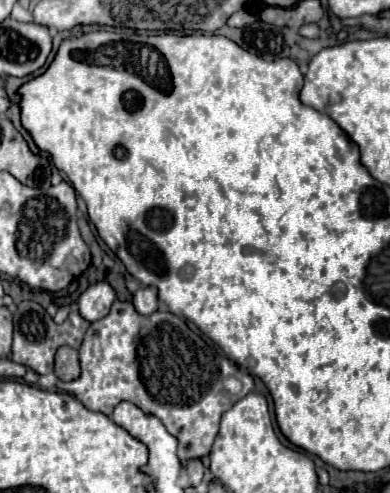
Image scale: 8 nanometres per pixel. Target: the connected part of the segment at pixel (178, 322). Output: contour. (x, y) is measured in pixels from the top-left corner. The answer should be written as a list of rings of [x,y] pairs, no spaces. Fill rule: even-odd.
[[[114,301],[110,313],[104,319],[90,323],[78,353],[80,353],[80,367],[82,367],[80,377],[68,383],[58,381],[56,387],[74,395],[88,409],[104,413],[108,417],[112,415],[114,407],[120,401],[130,401],[136,407],[140,407],[144,413],[158,417],[164,423],[164,427],[178,439],[180,461],[208,455],[218,433],[220,417],[238,399],[254,391],[252,375],[238,369],[226,355],[222,355],[216,349],[214,343],[196,335],[196,331],[190,329],[182,317],[170,315],[170,311],[156,311],[144,317],[144,315],[138,315],[134,305],[128,301]],[[228,377],[236,377],[242,381],[242,391],[238,395],[230,395],[224,389],[224,381]]]

